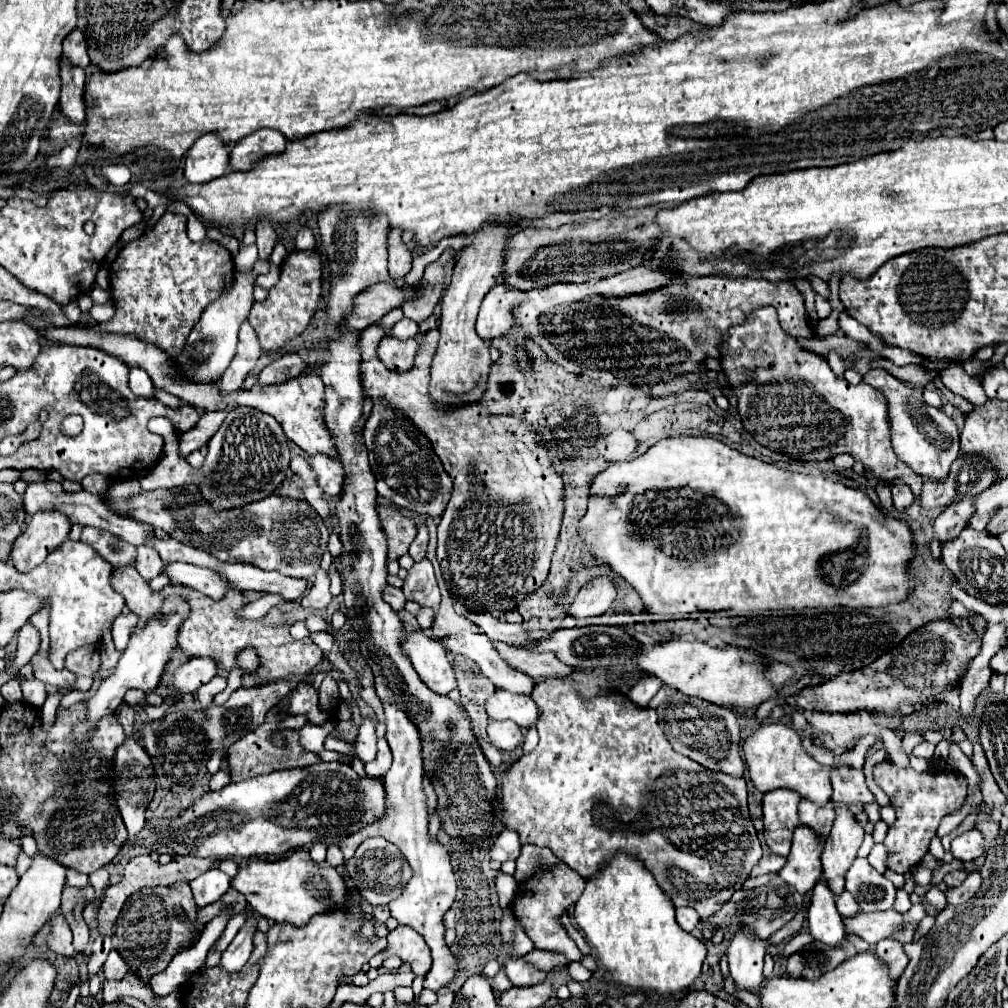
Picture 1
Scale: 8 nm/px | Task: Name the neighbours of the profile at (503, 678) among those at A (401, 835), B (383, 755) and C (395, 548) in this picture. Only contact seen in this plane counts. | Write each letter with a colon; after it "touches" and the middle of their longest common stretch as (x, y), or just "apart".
A: apart
B: apart
C: apart

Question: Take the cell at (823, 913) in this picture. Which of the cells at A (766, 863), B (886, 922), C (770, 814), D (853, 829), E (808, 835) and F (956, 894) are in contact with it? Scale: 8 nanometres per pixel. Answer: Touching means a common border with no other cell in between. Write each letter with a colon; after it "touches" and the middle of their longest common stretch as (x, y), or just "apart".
A: apart
B: touches (843, 927)
C: apart
D: touches (829, 888)
E: touches (815, 885)
F: apart

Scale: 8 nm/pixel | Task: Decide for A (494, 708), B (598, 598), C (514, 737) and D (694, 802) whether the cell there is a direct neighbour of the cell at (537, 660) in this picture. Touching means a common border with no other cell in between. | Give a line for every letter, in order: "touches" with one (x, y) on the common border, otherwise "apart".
A: apart
B: apart
C: apart
D: touches (552, 677)

